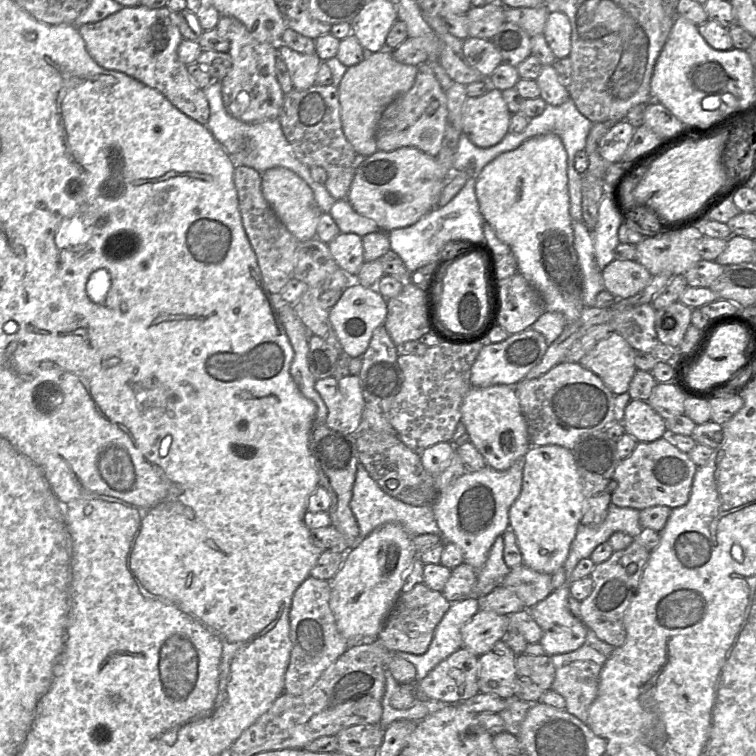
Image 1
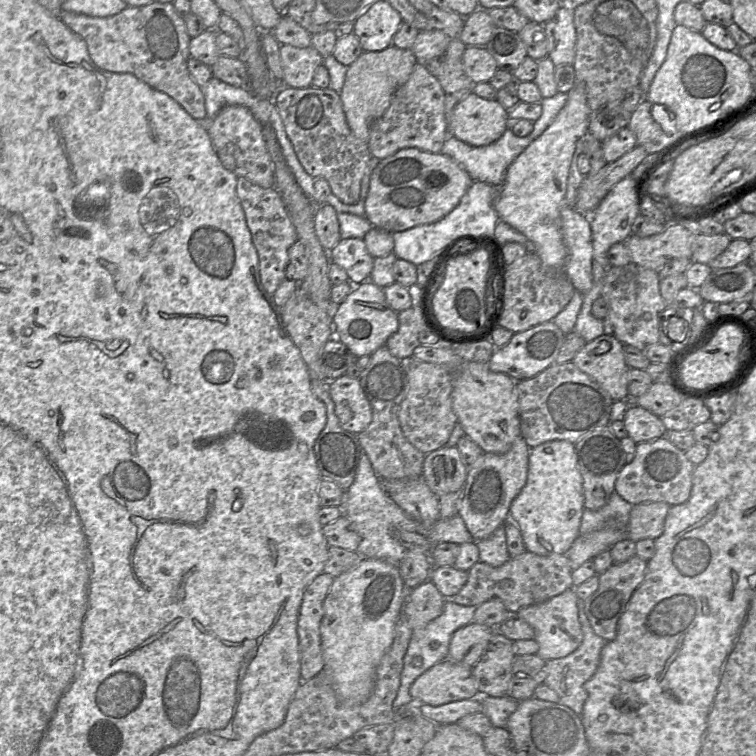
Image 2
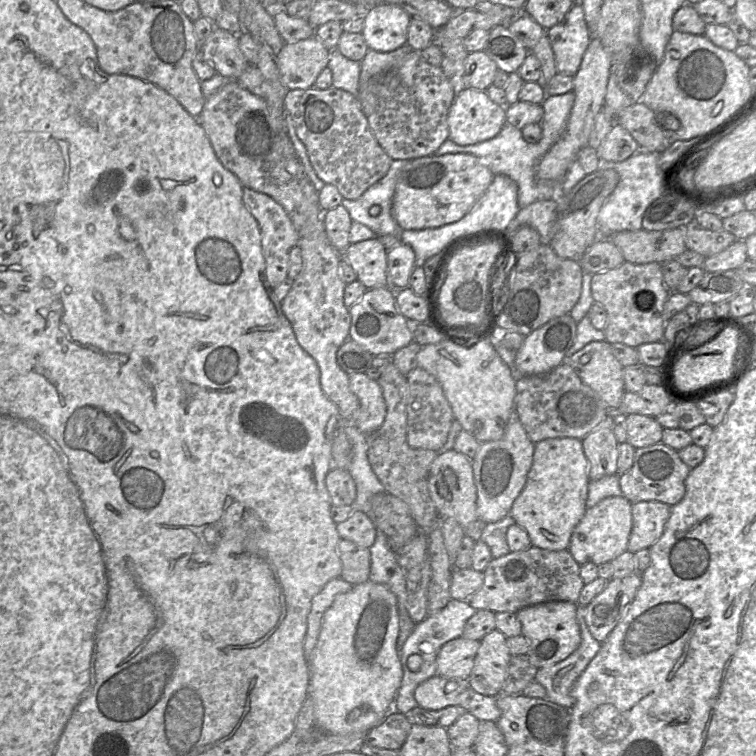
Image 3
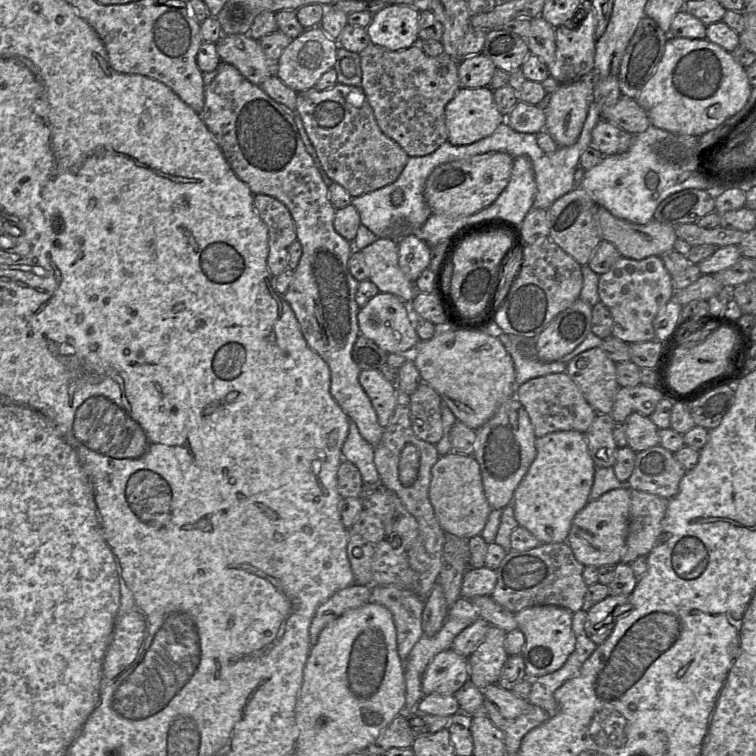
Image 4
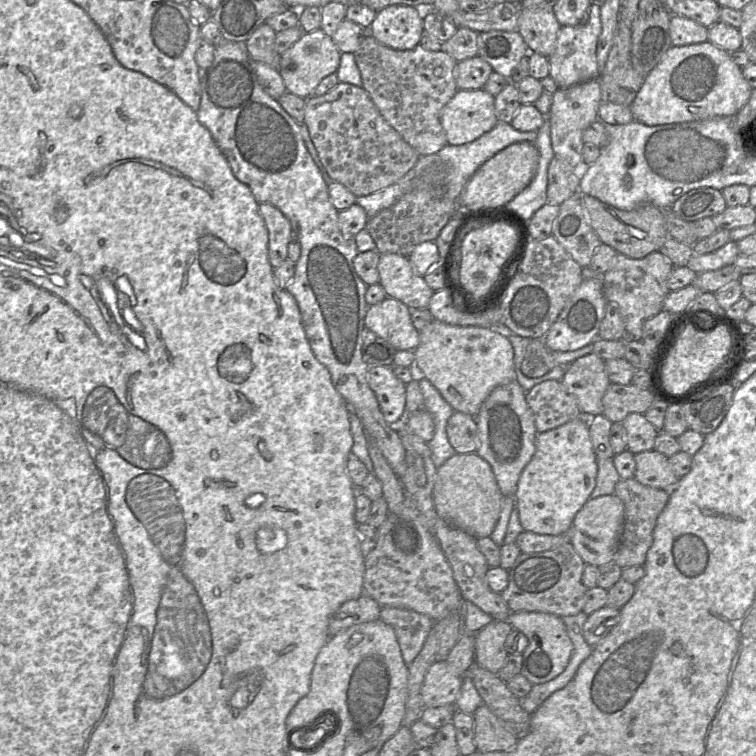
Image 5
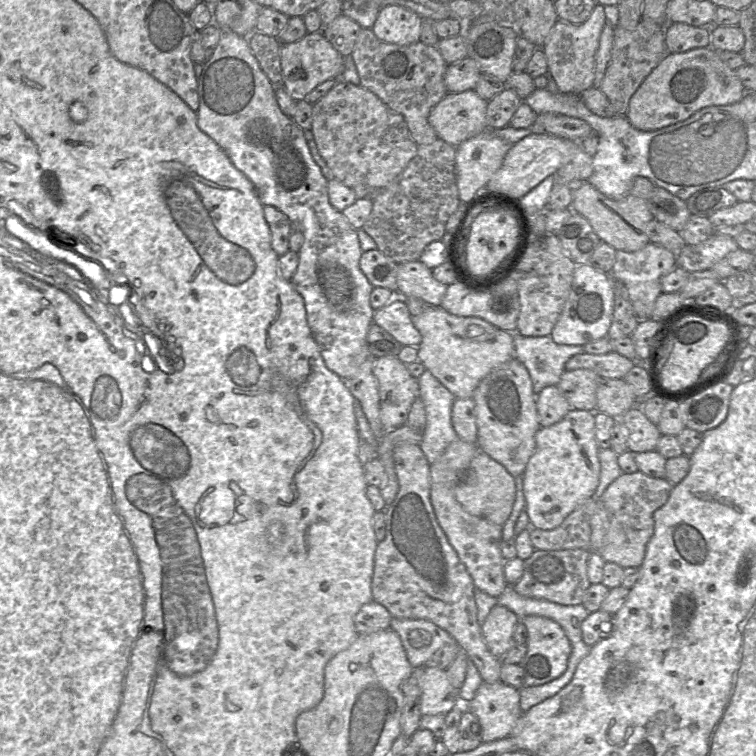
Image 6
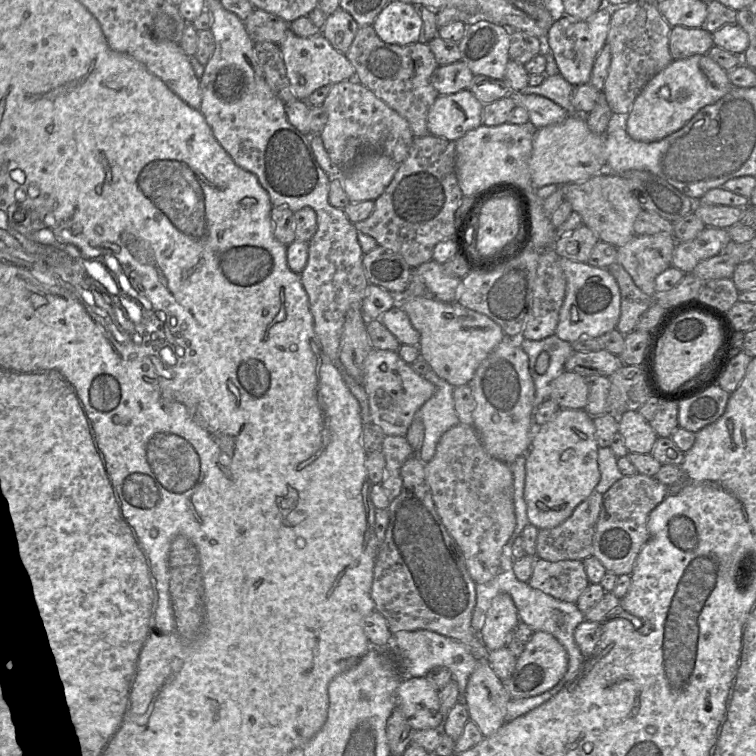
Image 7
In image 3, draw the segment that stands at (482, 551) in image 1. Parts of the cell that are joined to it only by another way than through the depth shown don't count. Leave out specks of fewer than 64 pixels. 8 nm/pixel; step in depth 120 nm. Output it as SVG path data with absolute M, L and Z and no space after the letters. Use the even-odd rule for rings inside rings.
M514 413L500 440L480 443L472 460L474 482L477 489L477 517L485 524L497 522L510 515L515 499L527 482L533 463L535 444L528 437L518 416Z

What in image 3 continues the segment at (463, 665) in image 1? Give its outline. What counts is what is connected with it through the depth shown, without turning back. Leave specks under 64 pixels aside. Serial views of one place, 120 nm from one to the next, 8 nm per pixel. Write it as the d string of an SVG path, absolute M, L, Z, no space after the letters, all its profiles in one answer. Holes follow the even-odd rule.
M435 675L415 689L414 698L417 706L427 710L441 710L448 706L467 709L472 692L468 680Z

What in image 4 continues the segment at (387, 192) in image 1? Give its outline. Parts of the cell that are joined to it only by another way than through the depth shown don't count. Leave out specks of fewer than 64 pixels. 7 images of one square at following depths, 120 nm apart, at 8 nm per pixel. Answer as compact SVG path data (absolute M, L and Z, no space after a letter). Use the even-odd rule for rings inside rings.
M488 152L441 164L426 180L424 198L432 214L465 217L491 205L508 185L514 158L504 152Z

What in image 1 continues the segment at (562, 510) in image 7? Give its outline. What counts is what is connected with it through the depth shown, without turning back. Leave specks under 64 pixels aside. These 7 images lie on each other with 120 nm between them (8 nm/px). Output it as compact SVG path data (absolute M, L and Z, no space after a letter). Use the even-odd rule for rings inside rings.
M555 444L531 446L523 457L520 495L509 509L509 528L517 538L523 564L550 575L562 567L576 537L583 507L583 485L572 451Z

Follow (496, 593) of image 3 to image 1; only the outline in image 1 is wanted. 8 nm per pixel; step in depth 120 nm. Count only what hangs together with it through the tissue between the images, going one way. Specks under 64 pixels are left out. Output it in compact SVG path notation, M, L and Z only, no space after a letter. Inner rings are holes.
M462 563L451 570L442 595L449 602L460 602L470 598L478 598L476 586L478 582L478 571L471 565ZM524 564L512 568L501 586L512 590L524 609L535 606L554 591L552 575L537 572Z

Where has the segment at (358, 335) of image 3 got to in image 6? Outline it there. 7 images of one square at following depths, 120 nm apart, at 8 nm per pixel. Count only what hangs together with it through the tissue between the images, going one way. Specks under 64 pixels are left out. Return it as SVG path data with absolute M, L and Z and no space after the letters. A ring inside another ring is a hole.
M400 296L375 310L373 323L386 330L401 346L418 347L421 343L421 334L412 322L405 299Z

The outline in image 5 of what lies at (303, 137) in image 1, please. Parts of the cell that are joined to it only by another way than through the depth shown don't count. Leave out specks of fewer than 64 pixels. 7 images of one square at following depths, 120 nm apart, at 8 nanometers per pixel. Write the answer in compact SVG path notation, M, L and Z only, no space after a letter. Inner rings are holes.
M338 82L338 84L328 91L327 93L315 96L312 95L309 98L306 99L306 105L305 105L305 116L304 116L304 123L307 126L307 129L309 130L309 134L311 137L312 142L314 143L318 155L321 159L322 164L324 165L327 173L329 176L335 180L335 182L339 182L343 184L346 188L348 188L356 197L358 196L364 196L368 195L374 192L377 192L383 188L386 188L397 181L399 181L403 176L407 174L407 172L414 167L416 164L419 154L416 152L416 150L407 143L403 137L400 135L399 132L397 132L381 115L378 108L372 101L371 97L369 96L368 92L362 87L362 86L355 86L350 83L342 83Z

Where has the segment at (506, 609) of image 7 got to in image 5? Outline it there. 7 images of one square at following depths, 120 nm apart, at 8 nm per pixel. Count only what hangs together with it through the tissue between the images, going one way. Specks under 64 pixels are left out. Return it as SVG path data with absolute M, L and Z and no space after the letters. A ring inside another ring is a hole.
M492 620L476 632L474 664L498 674L508 656L505 641L512 629L507 620Z

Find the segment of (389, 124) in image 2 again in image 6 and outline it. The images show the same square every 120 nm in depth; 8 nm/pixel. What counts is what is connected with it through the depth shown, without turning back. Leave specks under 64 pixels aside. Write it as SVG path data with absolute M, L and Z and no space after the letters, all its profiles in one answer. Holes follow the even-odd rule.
M362 28L351 56L360 77L360 85L404 117L417 145L433 143L438 136L429 123L429 114L448 93L444 83L447 63L437 46L421 41L410 45L391 44L378 39L372 28Z

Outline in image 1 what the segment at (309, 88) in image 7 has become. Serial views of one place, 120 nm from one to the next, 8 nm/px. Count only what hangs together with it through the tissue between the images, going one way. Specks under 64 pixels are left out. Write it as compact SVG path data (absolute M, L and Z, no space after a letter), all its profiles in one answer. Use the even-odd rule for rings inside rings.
M277 44L277 51L288 69L293 90L305 90L316 84L322 60L315 53L299 53L283 44Z

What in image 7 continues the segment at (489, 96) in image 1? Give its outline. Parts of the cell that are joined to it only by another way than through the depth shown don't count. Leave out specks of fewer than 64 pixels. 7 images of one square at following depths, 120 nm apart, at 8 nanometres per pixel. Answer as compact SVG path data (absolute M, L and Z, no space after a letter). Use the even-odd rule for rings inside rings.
M469 89L439 95L428 112L429 134L457 141L483 124L483 108Z

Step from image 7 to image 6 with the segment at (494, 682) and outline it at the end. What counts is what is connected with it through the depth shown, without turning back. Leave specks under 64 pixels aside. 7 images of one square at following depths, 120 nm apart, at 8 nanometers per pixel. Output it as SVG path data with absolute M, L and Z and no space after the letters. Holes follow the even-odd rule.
M502 681L495 683L482 682L468 705L461 706L466 707L477 717L480 723L482 742L493 742L511 735L519 723L522 716L519 699L519 690L506 685Z

